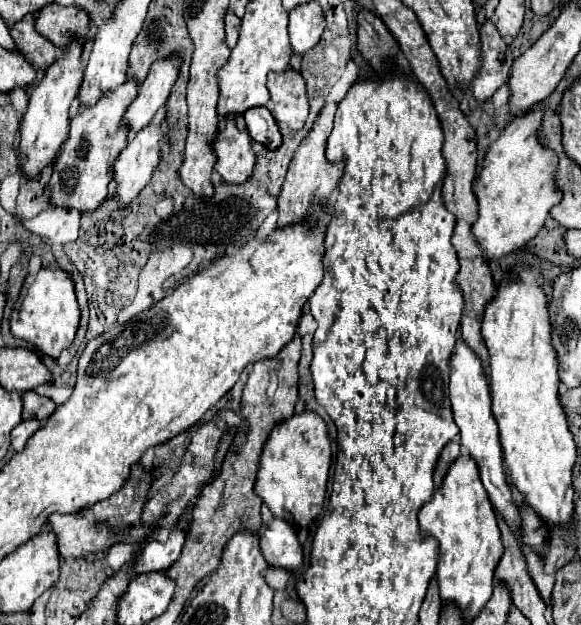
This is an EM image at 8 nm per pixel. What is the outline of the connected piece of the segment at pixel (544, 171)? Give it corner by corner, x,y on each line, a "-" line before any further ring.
540,105
534,111
530,111
528,115
518,115
504,129
504,135
500,135
488,147
482,171
478,173
478,179
472,187
476,201
478,201
478,219
472,223
472,235
480,243
480,251
484,253
484,259
488,259
488,261
496,261
512,251
518,251
530,239
534,239
534,235
544,227
548,211
562,199
562,193
554,185
554,175
556,175
554,167
558,165
558,159
556,159
554,151
544,149
536,139
536,131
538,131
540,123
542,123

